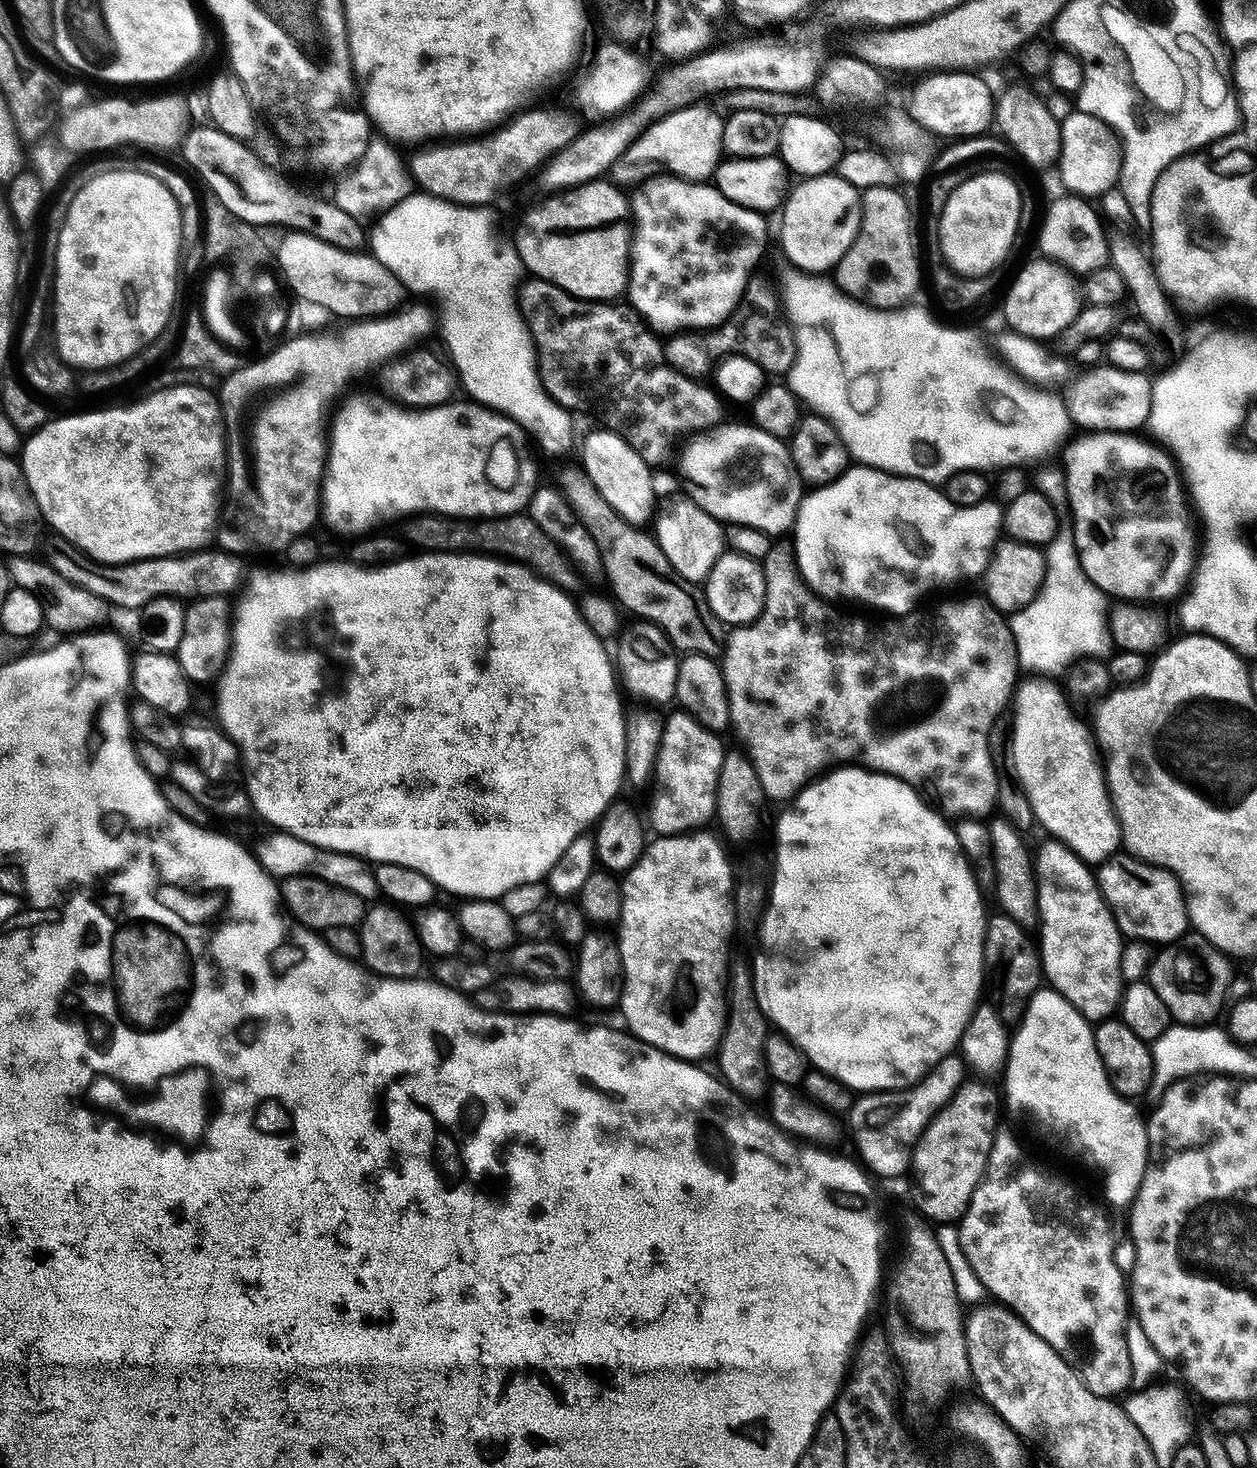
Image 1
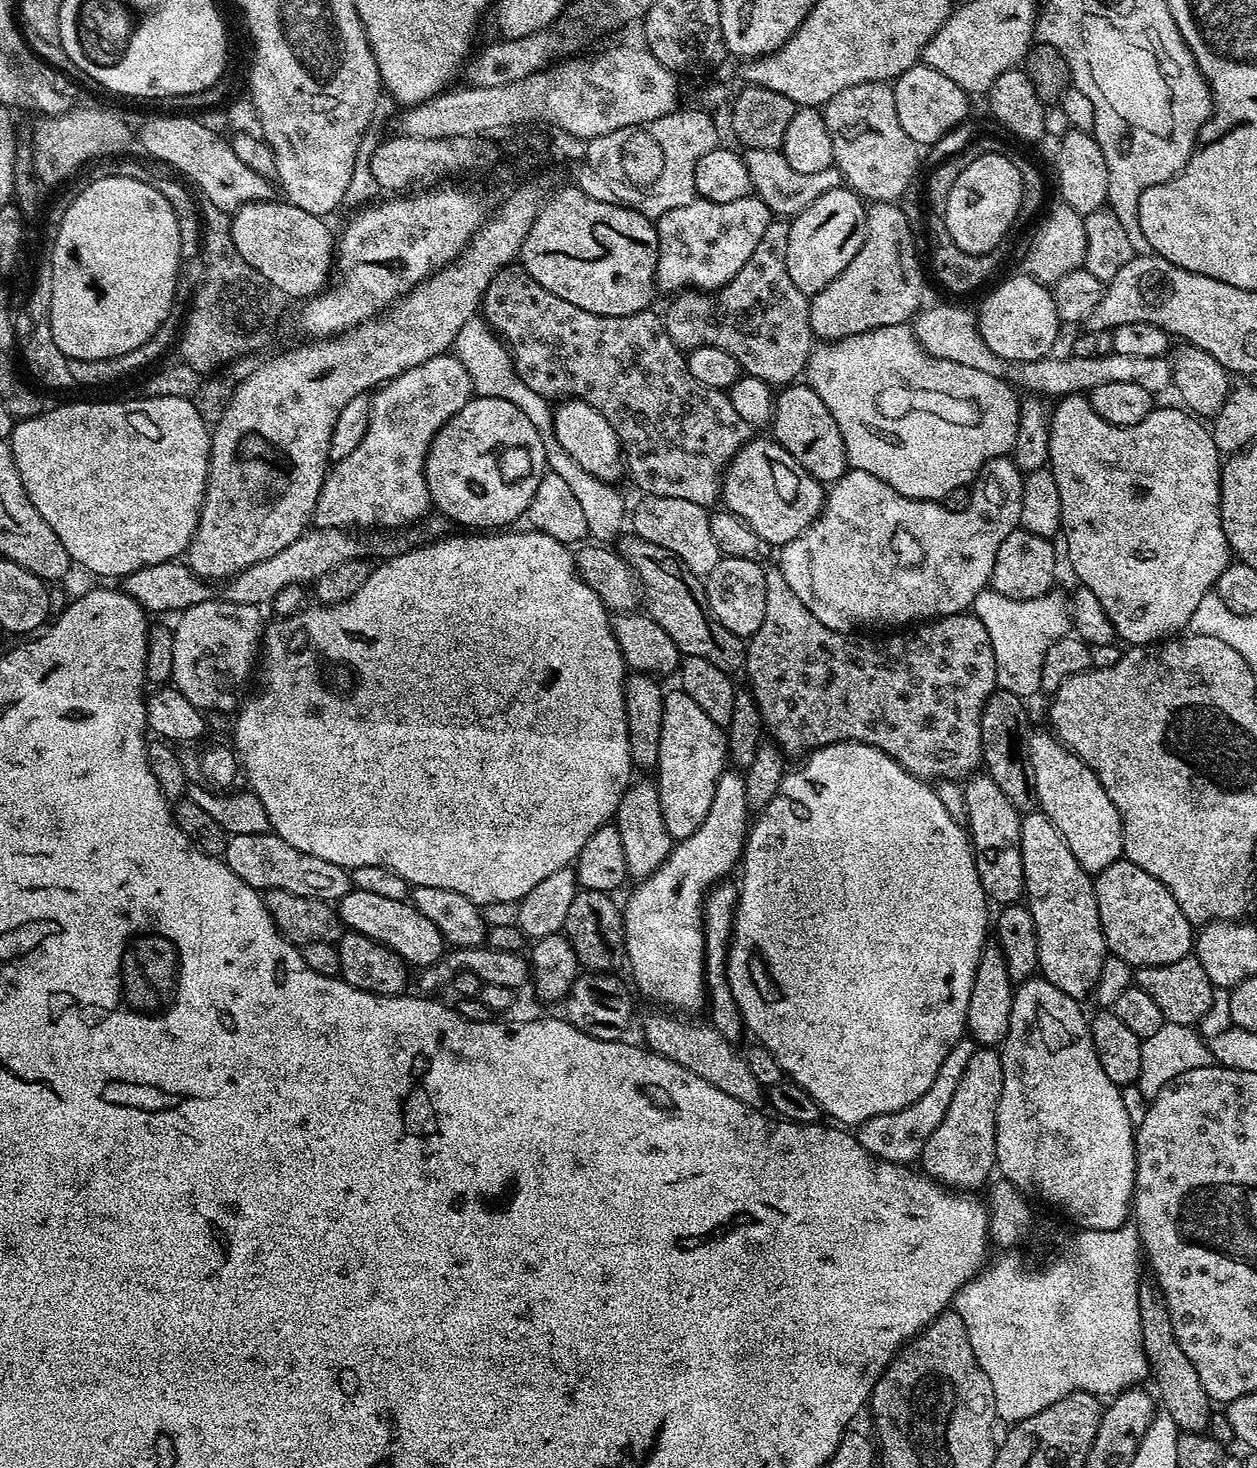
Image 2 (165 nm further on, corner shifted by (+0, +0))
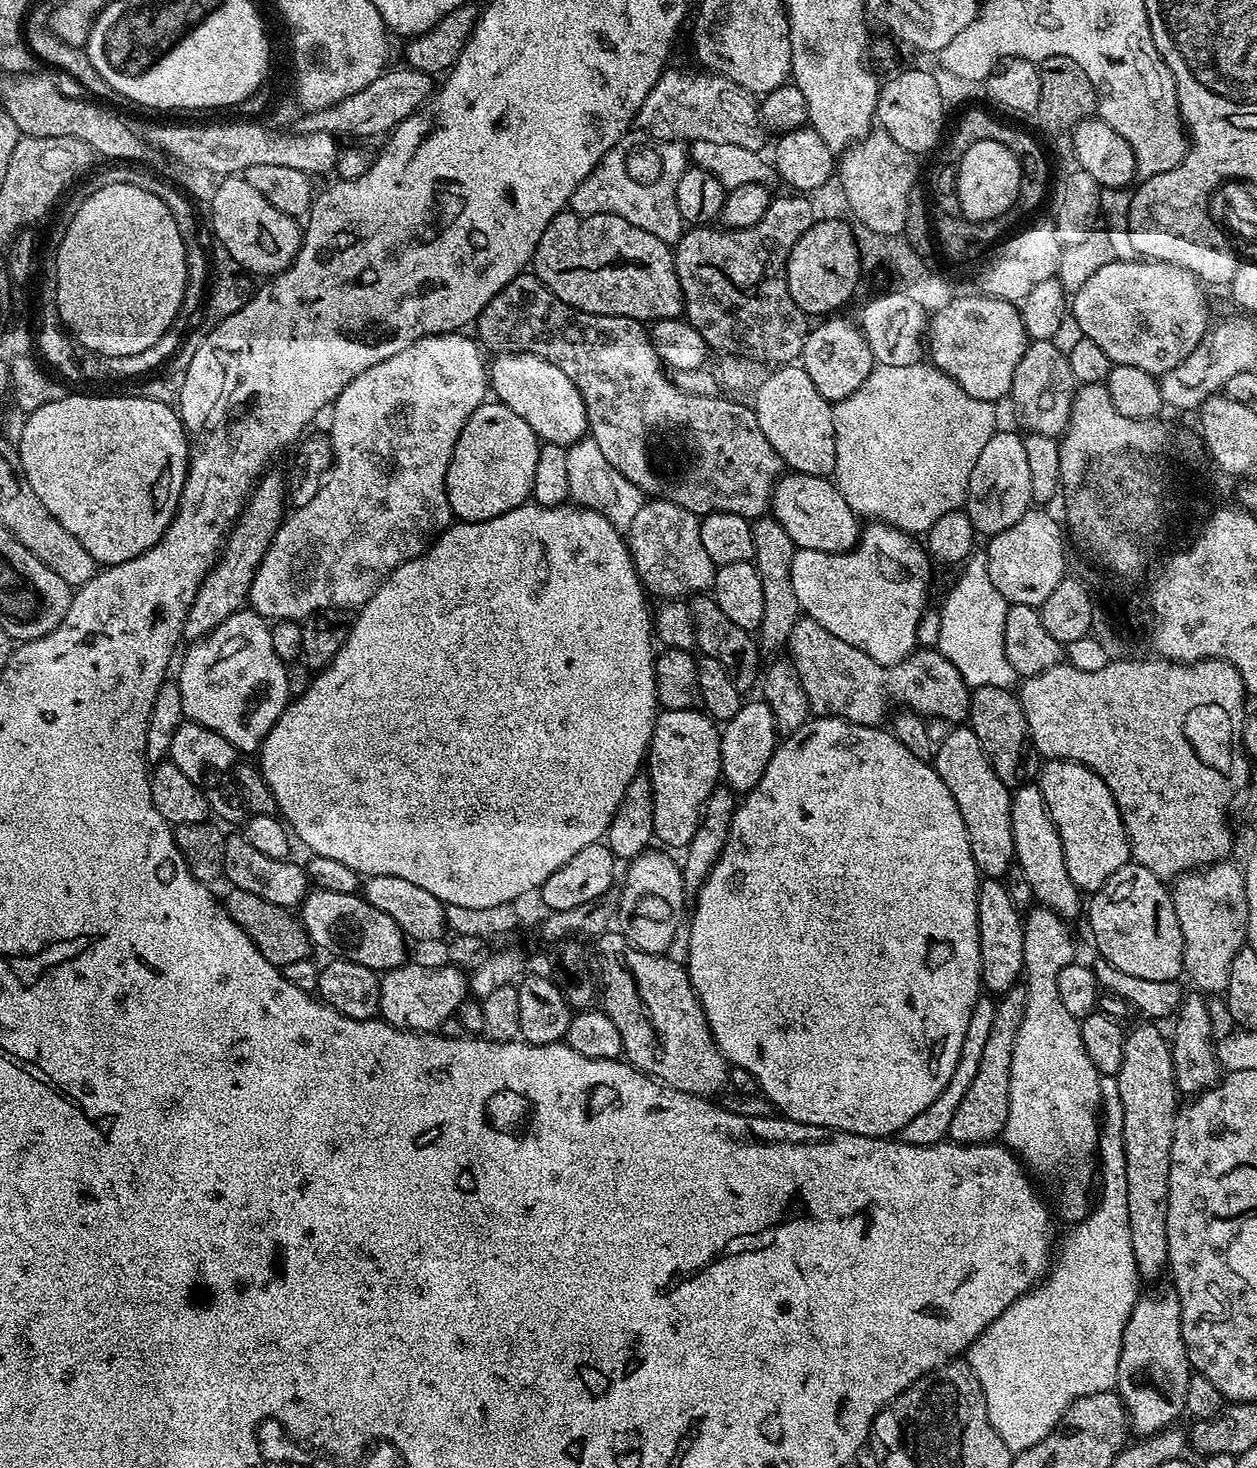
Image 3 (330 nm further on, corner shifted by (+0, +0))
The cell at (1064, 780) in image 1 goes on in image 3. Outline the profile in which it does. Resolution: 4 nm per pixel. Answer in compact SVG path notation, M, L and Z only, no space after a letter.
M1045 759L1038 773L1042 798L1050 810L1050 818L1062 838L1066 870L1081 893L1097 892L1124 864L1129 863L1128 835L1120 817L1114 794L1086 766L1066 760Z

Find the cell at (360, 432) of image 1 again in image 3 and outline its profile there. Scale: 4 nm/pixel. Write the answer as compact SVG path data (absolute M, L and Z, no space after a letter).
M486 402L470 414L466 426L462 426L462 434L458 434L458 442L454 446L454 454L450 458L450 466L446 470L446 498L452 507L453 517L460 522L478 522L498 518L498 514L506 514L525 503L532 495L534 486L534 466L538 466L538 454L541 441L510 410L499 402Z

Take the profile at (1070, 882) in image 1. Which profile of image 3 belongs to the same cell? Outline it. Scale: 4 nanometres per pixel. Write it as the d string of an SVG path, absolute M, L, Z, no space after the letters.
M1029 782L1012 792L1010 822L1014 830L1015 863L1022 874L1026 874L1026 882L1030 882L1036 900L1056 912L1064 921L1074 921L1075 916L1082 912L1082 893L1074 886L1070 870L1066 870L1062 838L1050 818L1050 810L1046 806L1046 798L1042 798L1039 783Z

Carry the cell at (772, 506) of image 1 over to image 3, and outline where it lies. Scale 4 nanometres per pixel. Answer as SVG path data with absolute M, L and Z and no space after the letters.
M789 471L780 477L772 489L771 515L790 534L797 549L819 552L848 552L855 548L862 531L856 512L846 506L846 498L836 489L831 479Z

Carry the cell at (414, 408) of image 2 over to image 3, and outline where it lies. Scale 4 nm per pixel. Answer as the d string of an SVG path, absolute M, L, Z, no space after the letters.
M439 332L433 336L418 338L418 342L410 342L406 350L398 350L394 358L386 358L386 362L378 362L378 366L370 366L370 370L362 370L350 386L338 394L338 398L330 406L332 412L332 428L330 439L332 442L332 467L324 476L322 486L306 506L295 509L291 514L285 515L284 523L274 534L262 562L256 567L254 580L246 597L251 611L258 613L269 622L277 620L295 620L303 622L307 616L321 612L327 608L342 608L345 610L358 610L371 598L378 586L398 566L410 562L414 557L424 553L429 544L452 527L454 517L452 507L446 498L446 470L450 466L450 458L454 454L454 446L458 442L458 434L462 434L462 426L482 406L490 396L490 368L486 363L485 353L481 345L471 335L459 332Z

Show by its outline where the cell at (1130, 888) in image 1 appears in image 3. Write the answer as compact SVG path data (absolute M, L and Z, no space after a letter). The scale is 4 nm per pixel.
M1129 862L1120 867L1097 892L1091 893L1086 904L1088 928L1092 931L1092 940L1096 943L1099 959L1110 966L1123 970L1125 974L1134 974L1134 978L1146 978L1149 982L1180 980L1184 970L1184 943L1182 926L1178 926L1178 914L1174 914L1174 902L1169 885L1160 880L1146 866Z

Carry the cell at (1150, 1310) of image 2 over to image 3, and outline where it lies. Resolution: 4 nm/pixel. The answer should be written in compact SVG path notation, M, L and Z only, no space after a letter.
M1140 1022L1124 1038L1122 1066L1118 1070L1119 1097L1125 1110L1127 1209L1130 1239L1141 1281L1156 1280L1168 1268L1166 1210L1170 1190L1170 1150L1174 1142L1178 1089L1176 1071L1172 1065L1172 1049L1167 1035L1155 1028L1155 1023Z

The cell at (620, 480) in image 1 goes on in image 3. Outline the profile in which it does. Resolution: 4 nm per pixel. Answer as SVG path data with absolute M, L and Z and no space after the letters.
M502 352L490 360L490 388L495 399L505 404L543 443L573 446L585 439L588 415L582 394L558 366L529 352Z

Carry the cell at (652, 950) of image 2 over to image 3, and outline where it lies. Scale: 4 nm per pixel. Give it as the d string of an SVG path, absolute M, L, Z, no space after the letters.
M762 698L741 703L738 714L734 718L723 721L720 734L720 774L723 783L737 794L746 794L762 782L762 774L766 774L766 766L776 753L778 733L774 714L770 706Z

